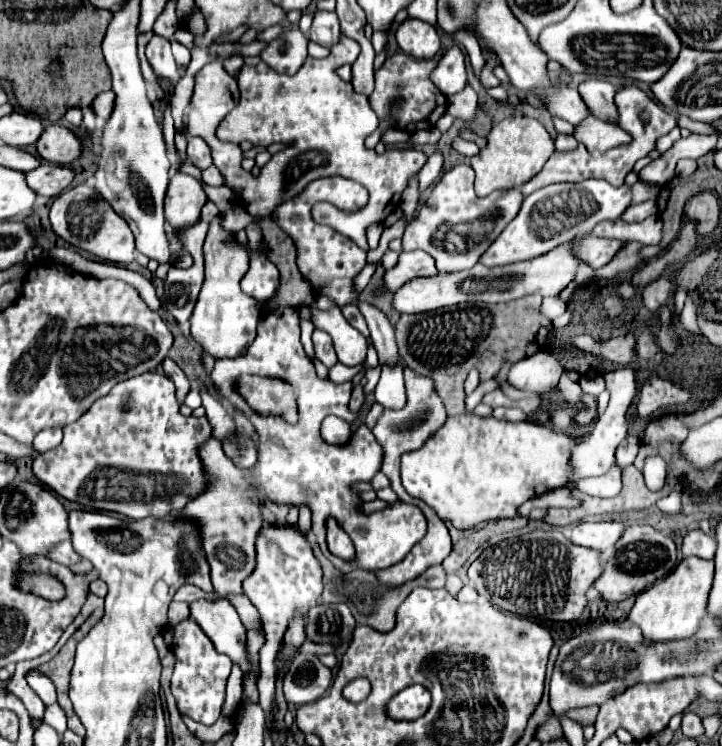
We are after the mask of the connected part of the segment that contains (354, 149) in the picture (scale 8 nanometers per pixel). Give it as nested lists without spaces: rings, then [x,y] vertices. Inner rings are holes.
[[[343,35],[341,43],[331,47],[329,57],[307,61],[293,77],[275,73],[267,63],[243,65],[237,79],[241,89],[239,105],[237,81],[223,69],[221,61],[209,63],[195,73],[195,89],[191,103],[187,107],[189,125],[187,131],[191,137],[201,137],[209,145],[213,163],[225,179],[223,185],[233,189],[241,197],[247,197],[247,211],[257,219],[271,217],[271,213],[281,203],[299,195],[313,179],[339,175],[361,183],[369,191],[369,201],[365,207],[349,213],[329,203],[317,203],[313,207],[313,219],[321,225],[329,225],[335,231],[345,233],[361,249],[369,251],[367,227],[373,223],[383,223],[389,213],[399,205],[401,193],[407,189],[409,179],[421,171],[427,157],[417,149],[395,147],[387,149],[387,153],[383,155],[377,155],[375,151],[363,145],[371,131],[377,127],[377,115],[373,115],[369,99],[365,95],[359,95],[359,99],[355,101],[353,89],[347,89],[351,85],[339,79],[335,73],[335,69],[341,67],[343,63],[353,63],[357,55],[359,43]],[[215,129],[217,137],[227,143],[221,143],[215,137]],[[241,141],[249,141],[253,145],[284,143],[287,147],[285,151],[275,153],[271,161],[263,167],[263,173],[255,177],[241,167],[243,160],[243,151],[239,146]],[[395,195],[397,203],[391,203]]]

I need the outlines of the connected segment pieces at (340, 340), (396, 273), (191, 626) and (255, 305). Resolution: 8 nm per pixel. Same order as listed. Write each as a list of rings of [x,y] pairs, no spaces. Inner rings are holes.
[[[311,307],[313,311],[313,323],[317,329],[327,331],[333,337],[337,357],[343,365],[359,365],[365,361],[367,355],[367,340],[355,327],[347,323],[339,307],[333,307],[329,311],[321,311],[317,307]],[[349,352],[352,361],[349,361]]]
[[[425,251],[401,253],[399,263],[393,269],[385,271],[381,291],[395,293],[401,285],[405,285],[411,279],[429,277],[429,275],[435,275],[435,273],[437,273],[435,263],[433,263],[433,259],[429,255],[425,255]]]
[[[185,619],[175,627],[173,653],[177,661],[171,679],[171,691],[177,699],[179,711],[203,725],[213,725],[221,715],[221,707],[225,701],[225,685],[233,663],[229,663],[225,655],[215,651],[211,639],[203,633],[203,629],[193,619]]]
[[[217,217],[205,239],[205,283],[199,293],[199,301],[195,305],[191,317],[191,337],[201,345],[205,353],[215,359],[233,359],[245,353],[245,349],[255,339],[255,327],[259,321],[259,301],[241,291],[239,281],[249,267],[249,257],[243,245],[235,241],[229,231],[223,231],[219,225],[221,217]]]

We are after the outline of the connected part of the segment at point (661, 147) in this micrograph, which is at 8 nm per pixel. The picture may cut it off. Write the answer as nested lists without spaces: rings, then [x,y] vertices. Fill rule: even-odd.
[[[675,127],[669,134],[661,137],[657,141],[656,149],[660,152],[666,152],[673,144],[681,138],[680,128]]]

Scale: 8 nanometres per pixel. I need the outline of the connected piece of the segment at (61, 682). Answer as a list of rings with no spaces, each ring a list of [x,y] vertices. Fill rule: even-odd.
[[[93,611],[89,615],[89,619],[73,633],[73,637],[63,645],[63,649],[59,651],[57,657],[53,657],[49,663],[43,663],[39,665],[39,673],[47,675],[55,689],[57,689],[57,701],[59,705],[65,709],[65,713],[69,715],[69,709],[73,709],[71,701],[69,701],[69,695],[67,695],[67,689],[69,689],[69,673],[71,673],[71,667],[73,667],[73,657],[75,657],[75,647],[77,643],[87,635],[87,631],[101,619],[103,611]]]

